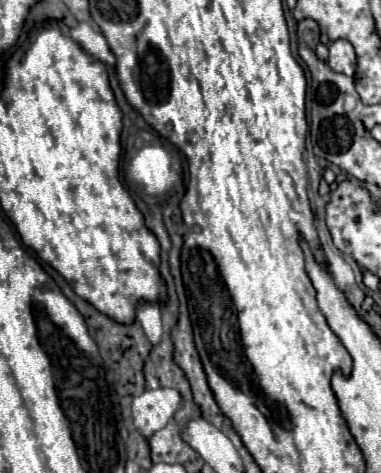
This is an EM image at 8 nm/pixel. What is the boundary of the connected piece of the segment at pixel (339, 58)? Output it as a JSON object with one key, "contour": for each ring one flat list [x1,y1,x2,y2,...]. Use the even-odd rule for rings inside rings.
{"contour":[[337,39,329,45,329,67,337,73,345,73,349,77,353,77,355,73,357,57,355,49,349,41,345,39]]}

